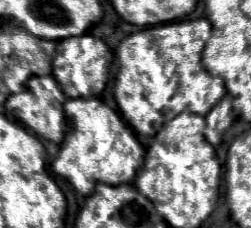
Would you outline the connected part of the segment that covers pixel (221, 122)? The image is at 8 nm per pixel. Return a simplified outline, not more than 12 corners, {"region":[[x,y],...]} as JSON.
{"region":[[232,96],[206,114],[206,140],[218,146],[232,126]]}

